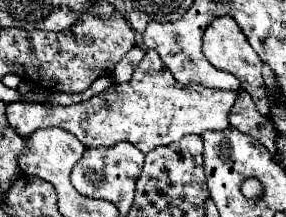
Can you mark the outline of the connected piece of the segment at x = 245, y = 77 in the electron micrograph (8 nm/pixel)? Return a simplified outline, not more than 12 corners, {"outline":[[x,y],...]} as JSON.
{"outline":[[231,17],[203,35],[205,59],[231,75],[269,117],[263,61]]}

